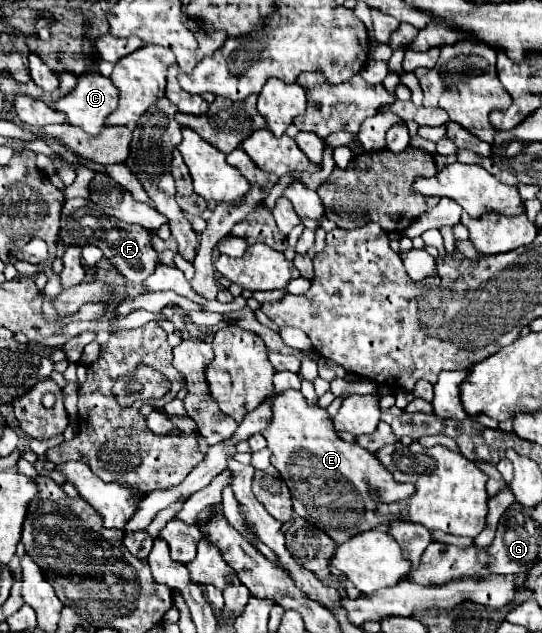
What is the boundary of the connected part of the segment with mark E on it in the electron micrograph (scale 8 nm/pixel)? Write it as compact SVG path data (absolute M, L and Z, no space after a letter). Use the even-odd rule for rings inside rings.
M284 390L270 396L268 402L272 418L262 436L272 452L272 466L290 488L294 512L322 528L338 544L390 520L374 514L374 502L368 496L370 488L378 490L384 502L396 502L414 494L412 484L396 484L392 474L368 450L344 442L334 432L328 410L320 408L320 404L308 404L300 390Z

